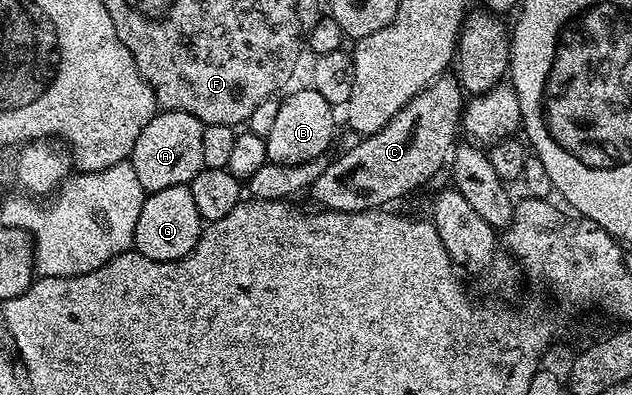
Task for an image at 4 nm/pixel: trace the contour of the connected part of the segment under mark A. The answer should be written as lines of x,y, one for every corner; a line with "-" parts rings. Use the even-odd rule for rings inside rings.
159,110
136,137
128,162
136,169
146,192
187,186
202,171
204,161
204,124
192,113

